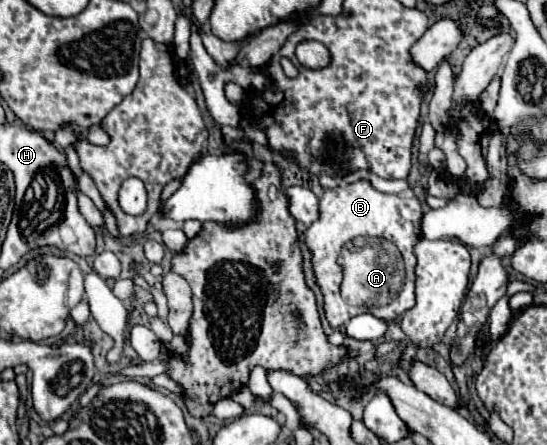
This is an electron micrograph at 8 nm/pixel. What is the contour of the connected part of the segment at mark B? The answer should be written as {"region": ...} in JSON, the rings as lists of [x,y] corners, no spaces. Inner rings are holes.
{"region":[[[360,179],[356,183],[350,183],[346,187],[336,187],[324,191],[324,197],[320,199],[320,219],[308,227],[306,233],[306,245],[312,251],[312,261],[314,261],[314,273],[318,279],[318,285],[322,287],[324,293],[324,311],[326,319],[330,325],[336,329],[350,321],[354,315],[360,313],[374,313],[386,321],[396,319],[398,315],[404,315],[408,309],[414,307],[414,269],[416,269],[416,255],[414,255],[414,245],[420,241],[422,231],[422,201],[418,197],[400,197],[400,195],[388,195],[380,193],[372,187],[370,181]],[[354,237],[382,237],[398,247],[402,253],[404,265],[406,265],[406,281],[402,291],[398,293],[396,299],[392,299],[384,307],[354,307],[348,305],[342,295],[340,295],[340,285],[344,277],[344,269],[338,263],[340,249],[344,243],[352,241]]]}

